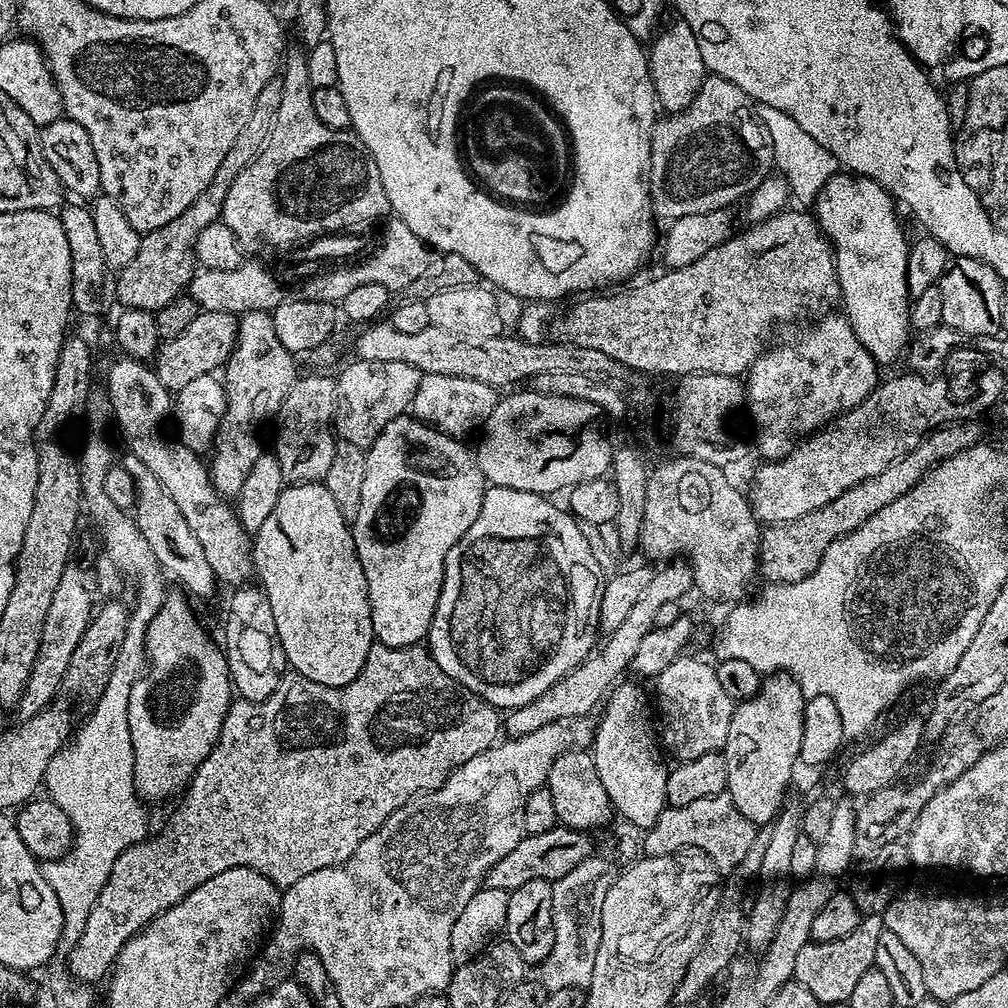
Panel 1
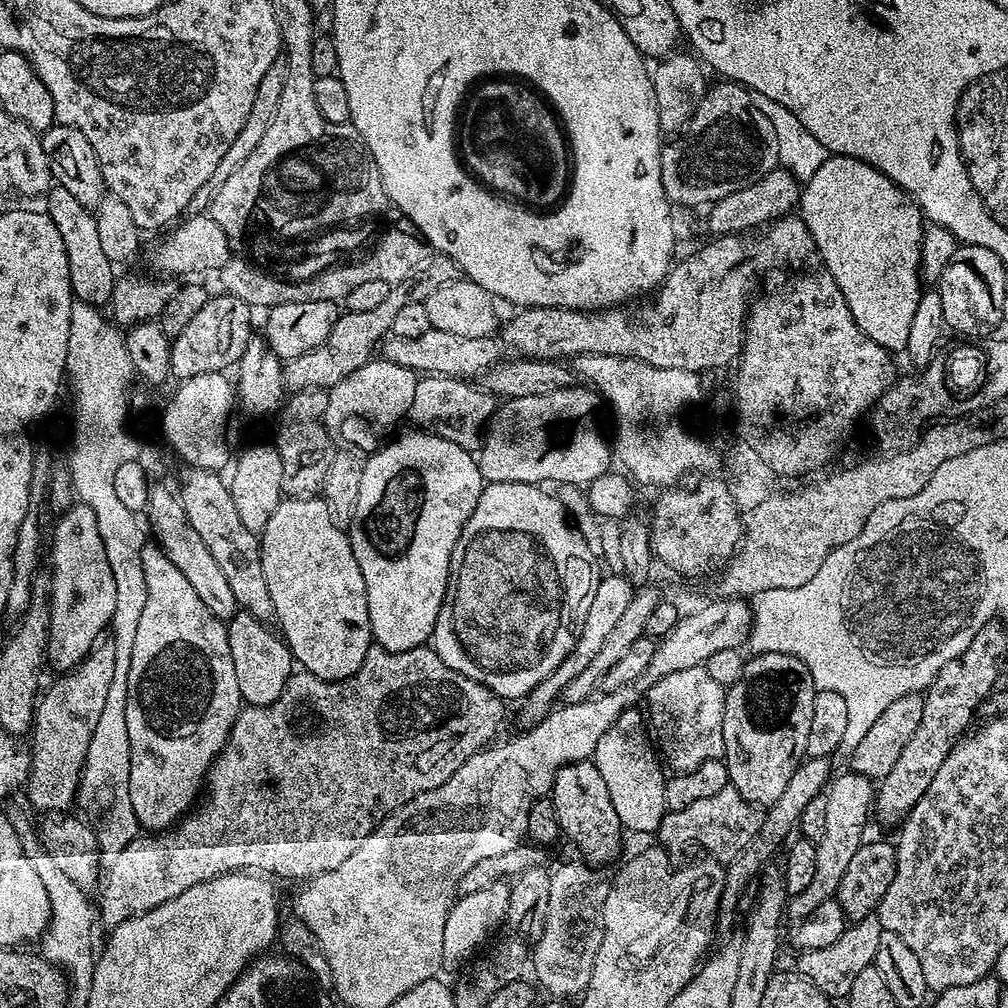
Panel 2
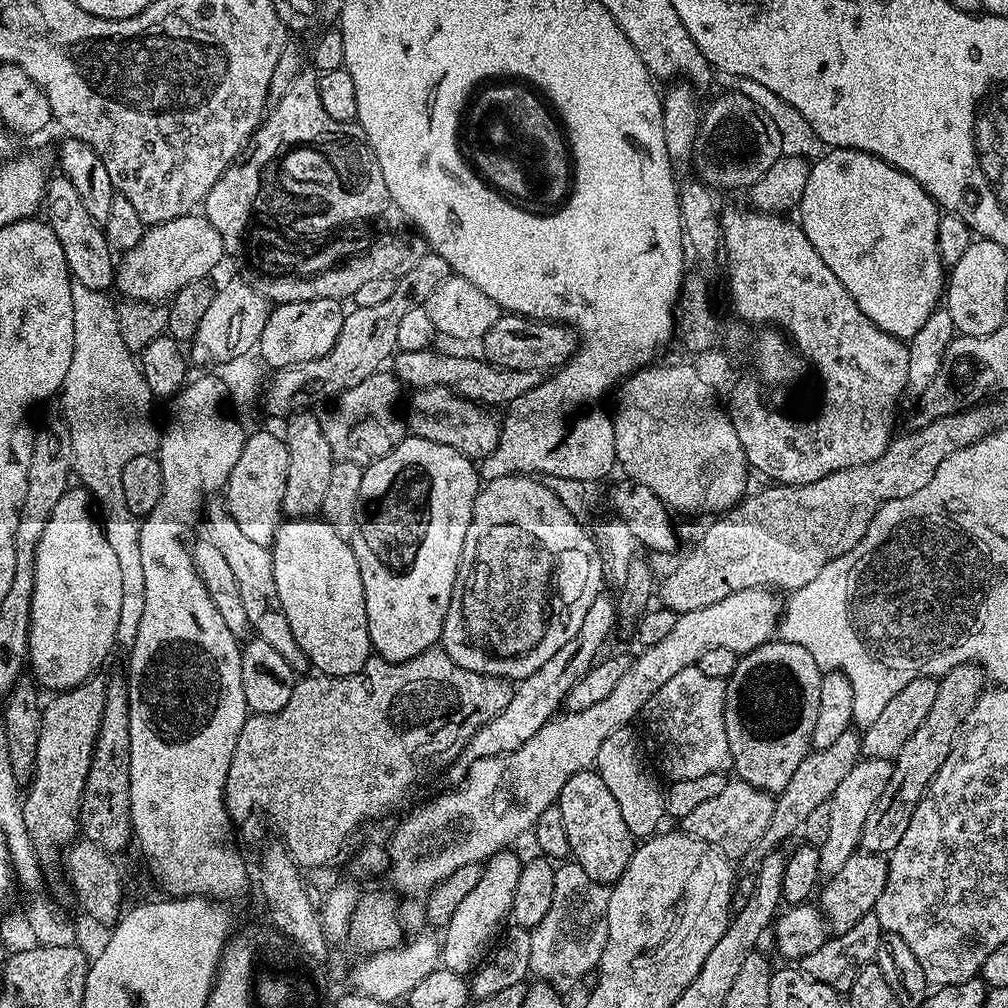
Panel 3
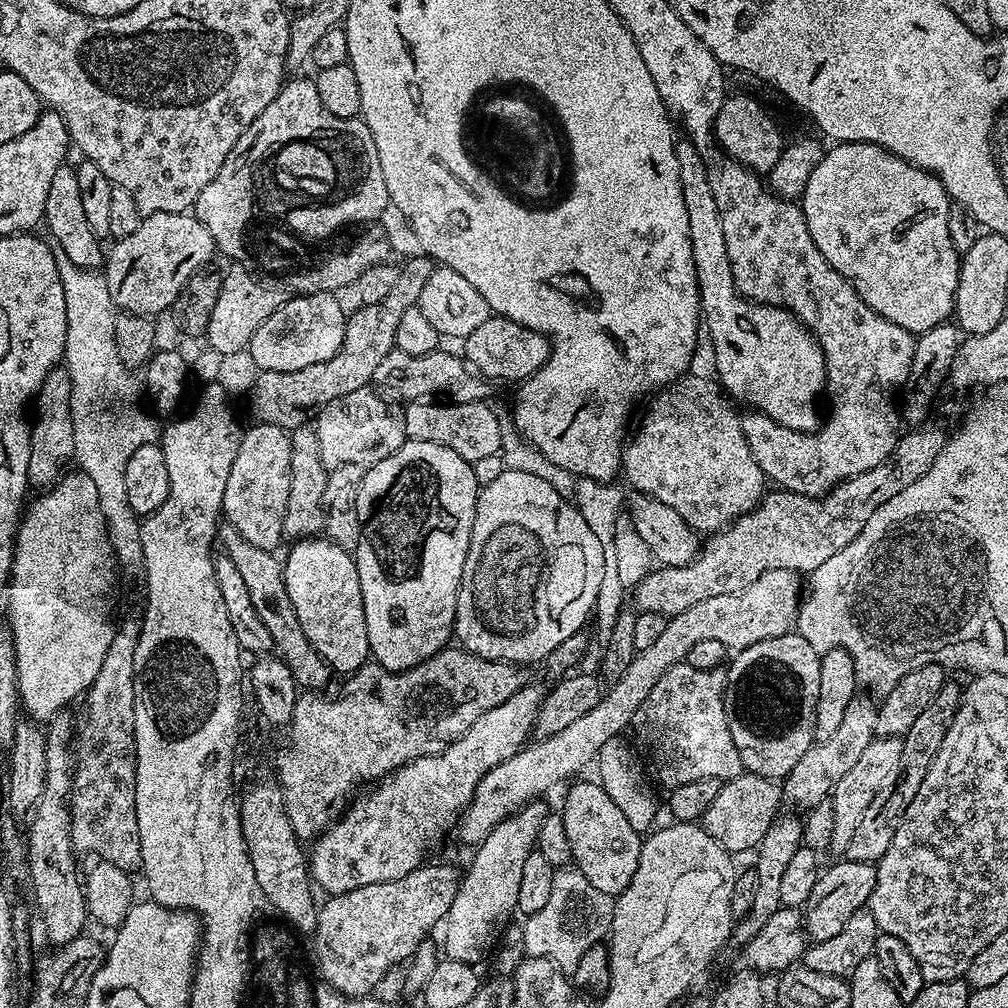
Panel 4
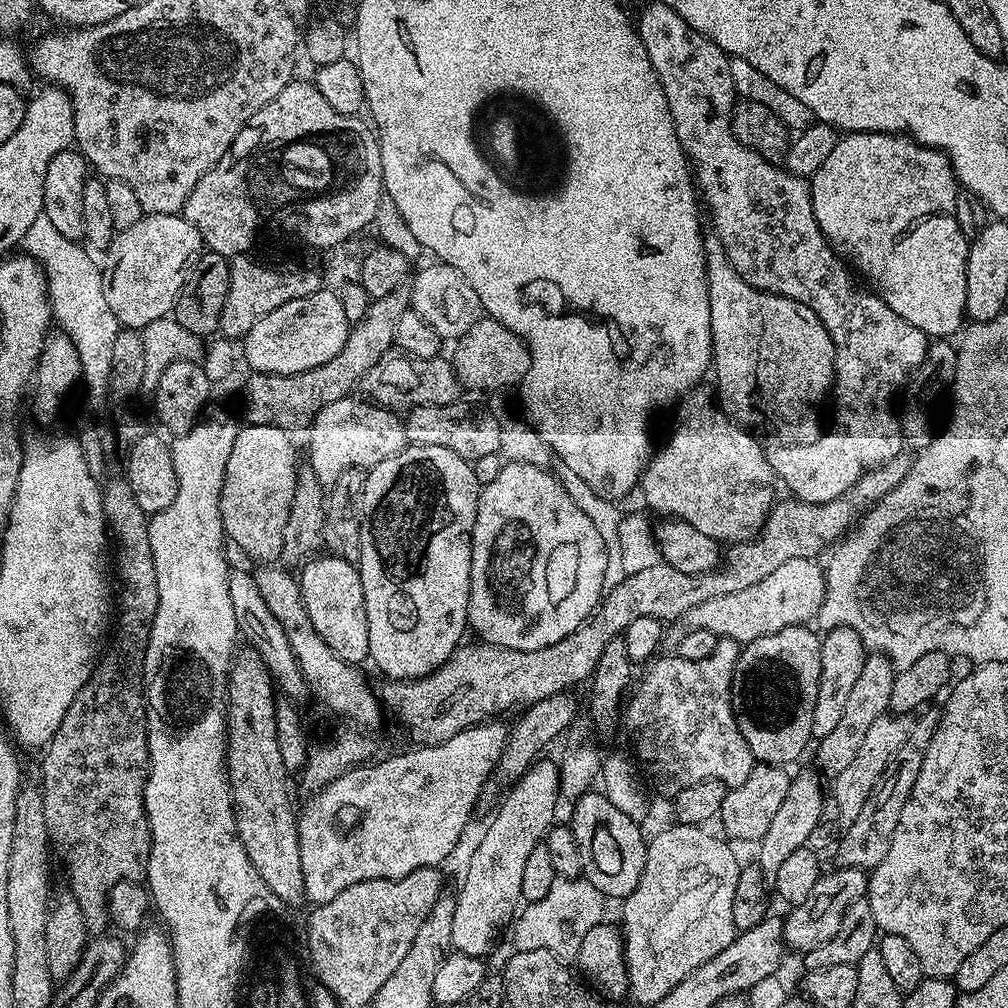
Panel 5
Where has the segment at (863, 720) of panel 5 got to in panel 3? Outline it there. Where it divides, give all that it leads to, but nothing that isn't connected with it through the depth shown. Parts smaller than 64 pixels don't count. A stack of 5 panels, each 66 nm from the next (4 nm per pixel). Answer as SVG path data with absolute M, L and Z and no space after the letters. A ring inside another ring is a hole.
M849 730L842 734L833 744L825 748L818 748L808 753L808 757L794 770L790 777L790 782L775 797L774 818L770 818L770 826L762 838L751 850L742 857L742 864L748 867L748 870L759 868L762 858L766 854L775 851L781 847L787 836L792 836L801 831L808 815L818 806L827 804L832 799L834 790L838 790L838 785L850 770L862 759L862 736L859 731Z

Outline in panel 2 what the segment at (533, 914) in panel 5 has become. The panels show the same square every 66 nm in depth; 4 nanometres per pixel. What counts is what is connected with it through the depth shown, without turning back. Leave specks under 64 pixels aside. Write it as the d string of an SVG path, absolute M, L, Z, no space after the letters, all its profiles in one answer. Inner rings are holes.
M576 860L551 869L550 910L546 914L546 926L530 952L530 972L536 975L535 983L541 989L544 987L548 991L547 995L552 998L576 998L583 994L590 982L590 974L594 974L594 954L598 954L598 946L602 946L604 907L610 884L607 879L604 881L604 876L600 873L603 871L587 862Z

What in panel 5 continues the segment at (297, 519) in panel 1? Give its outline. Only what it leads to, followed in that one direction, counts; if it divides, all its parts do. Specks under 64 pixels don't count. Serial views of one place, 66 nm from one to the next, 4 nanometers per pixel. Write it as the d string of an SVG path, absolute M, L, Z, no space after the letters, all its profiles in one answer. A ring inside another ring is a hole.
M320 554L307 561L299 573L300 593L306 606L306 614L310 614L310 622L314 622L314 630L346 662L360 666L369 659L370 626L366 622L366 602L362 594L362 578L360 569L353 561L343 560L331 554Z

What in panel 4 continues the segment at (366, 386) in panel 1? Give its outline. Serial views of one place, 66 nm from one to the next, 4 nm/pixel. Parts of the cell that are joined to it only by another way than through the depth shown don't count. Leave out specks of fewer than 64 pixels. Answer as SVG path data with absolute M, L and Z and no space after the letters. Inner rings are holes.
M371 387L354 390L354 394L346 394L315 413L318 450L322 450L322 462L328 469L346 466L346 462L371 466L382 462L382 458L394 454L404 445L403 419L392 413L391 406L379 396L379 391L372 391Z

